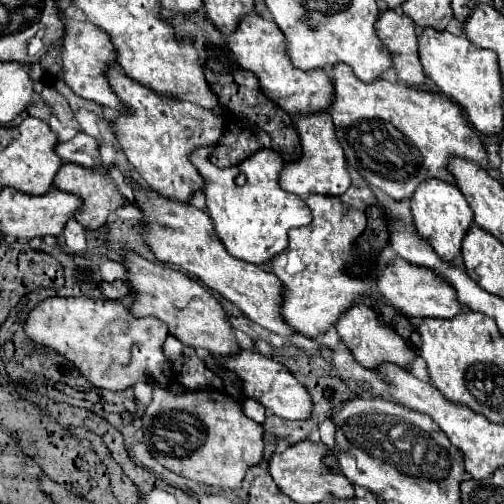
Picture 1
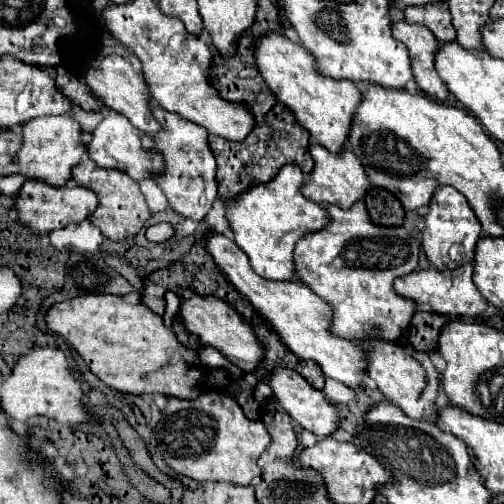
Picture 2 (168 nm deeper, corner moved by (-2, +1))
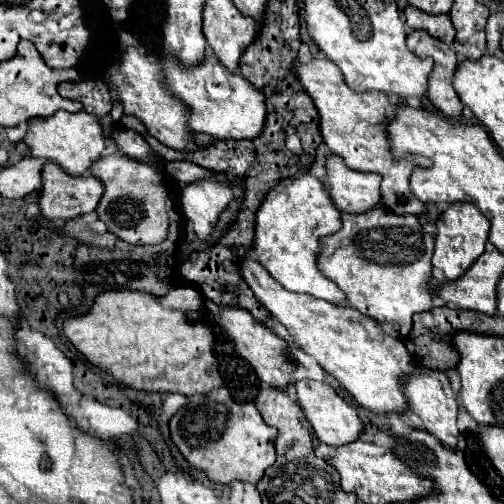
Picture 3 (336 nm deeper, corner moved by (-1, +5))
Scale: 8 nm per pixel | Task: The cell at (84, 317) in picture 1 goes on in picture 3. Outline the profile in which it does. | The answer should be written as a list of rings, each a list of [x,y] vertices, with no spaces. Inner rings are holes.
[[[110,290],[96,298],[92,310],[82,318],[64,322],[64,334],[74,348],[92,364],[110,372],[116,380],[146,392],[178,392],[184,396],[208,394],[222,386],[218,358],[214,356],[214,332],[204,322],[190,322],[180,310],[168,310],[158,302],[158,296],[140,290]]]

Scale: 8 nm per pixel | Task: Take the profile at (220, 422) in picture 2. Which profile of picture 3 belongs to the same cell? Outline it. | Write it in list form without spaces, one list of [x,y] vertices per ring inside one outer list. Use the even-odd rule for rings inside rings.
[[[226,388],[206,394],[204,404],[190,402],[186,408],[178,410],[170,420],[170,436],[194,468],[206,472],[210,480],[222,484],[230,484],[232,480],[258,484],[266,468],[276,460],[276,430],[264,424],[252,402],[234,402]]]

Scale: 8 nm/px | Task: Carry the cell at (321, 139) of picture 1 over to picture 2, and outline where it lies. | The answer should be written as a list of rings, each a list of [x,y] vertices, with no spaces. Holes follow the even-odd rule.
[[[311,142],[311,156],[313,156],[315,166],[311,174],[307,176],[307,182],[303,182],[303,188],[301,188],[301,194],[305,198],[317,204],[325,202],[325,204],[337,204],[339,208],[349,208],[355,200],[363,198],[365,192],[371,188],[361,162],[355,158],[355,154],[347,146],[343,146],[341,152],[333,154],[327,148],[323,148],[321,144]]]

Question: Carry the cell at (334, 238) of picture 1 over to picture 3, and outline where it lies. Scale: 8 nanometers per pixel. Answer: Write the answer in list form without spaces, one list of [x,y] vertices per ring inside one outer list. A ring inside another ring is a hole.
[[[382,208],[368,210],[364,214],[342,214],[342,230],[326,240],[322,240],[322,252],[318,256],[318,268],[326,278],[338,284],[346,292],[348,304],[362,314],[372,316],[380,322],[382,330],[398,340],[404,340],[410,334],[412,316],[416,312],[426,312],[434,306],[430,280],[432,280],[432,252],[434,236],[422,230],[422,224],[416,216],[396,216]]]

